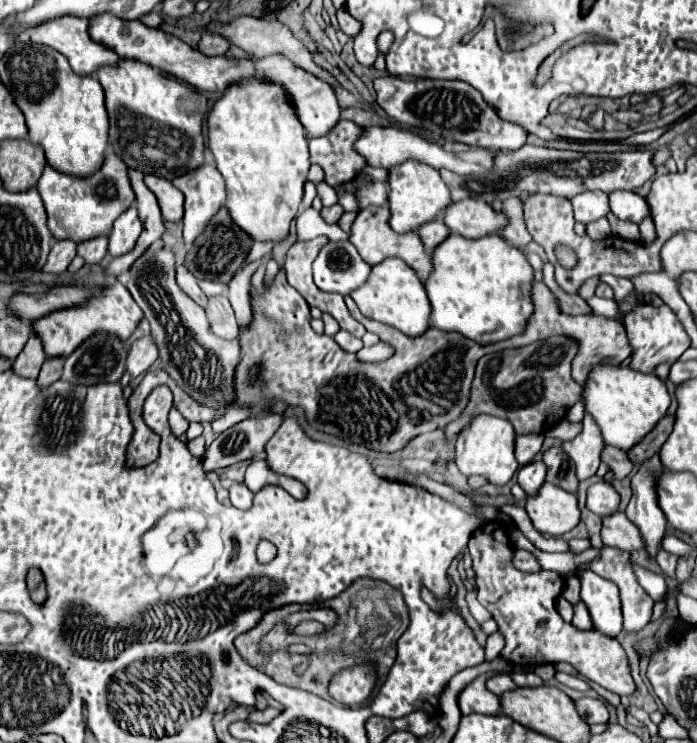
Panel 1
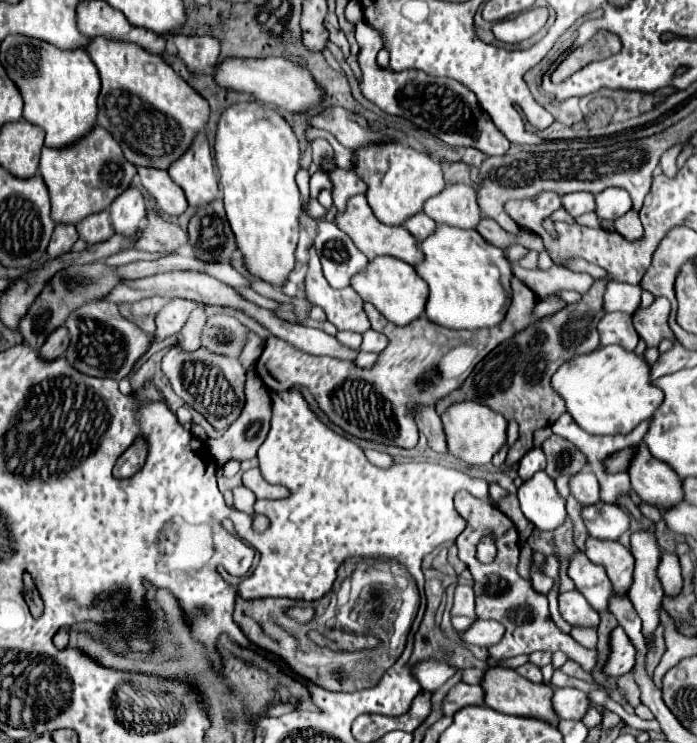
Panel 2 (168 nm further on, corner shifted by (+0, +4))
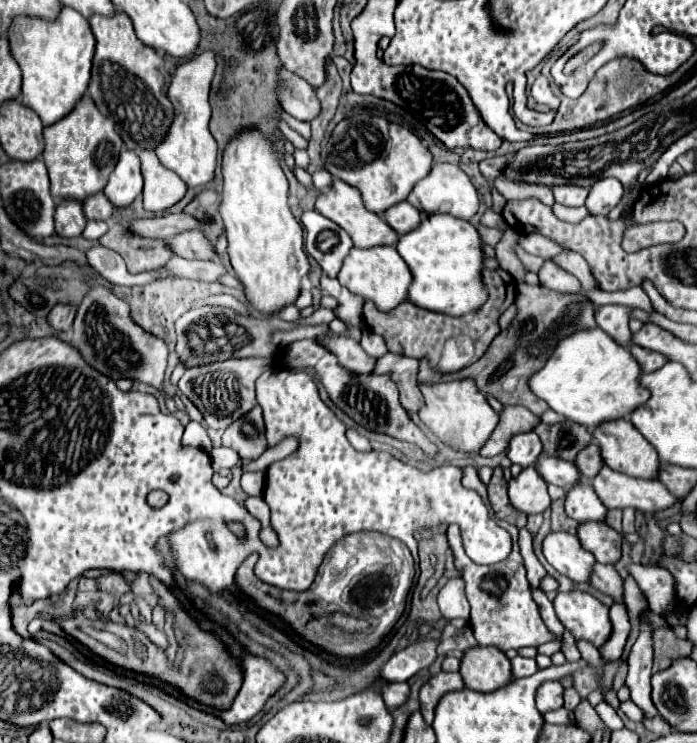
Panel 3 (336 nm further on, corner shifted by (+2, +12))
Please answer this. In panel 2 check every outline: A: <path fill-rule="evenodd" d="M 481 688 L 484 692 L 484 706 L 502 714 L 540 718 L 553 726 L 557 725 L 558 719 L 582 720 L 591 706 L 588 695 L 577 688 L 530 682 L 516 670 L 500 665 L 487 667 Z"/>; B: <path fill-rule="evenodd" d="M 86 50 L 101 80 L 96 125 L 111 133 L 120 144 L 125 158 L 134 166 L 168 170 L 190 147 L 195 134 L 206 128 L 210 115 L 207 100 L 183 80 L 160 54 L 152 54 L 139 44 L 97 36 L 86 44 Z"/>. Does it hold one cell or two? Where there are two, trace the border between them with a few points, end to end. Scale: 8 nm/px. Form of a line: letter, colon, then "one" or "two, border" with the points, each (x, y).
A: two, border (554, 687), (551, 694), (551, 706), (558, 718)
B: one

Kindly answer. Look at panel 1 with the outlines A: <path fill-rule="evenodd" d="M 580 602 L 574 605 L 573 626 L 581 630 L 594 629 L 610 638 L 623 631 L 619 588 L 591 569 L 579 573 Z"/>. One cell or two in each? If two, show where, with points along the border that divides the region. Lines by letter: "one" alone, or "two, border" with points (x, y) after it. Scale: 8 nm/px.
A: two, border (580, 601), (588, 610), (593, 628)

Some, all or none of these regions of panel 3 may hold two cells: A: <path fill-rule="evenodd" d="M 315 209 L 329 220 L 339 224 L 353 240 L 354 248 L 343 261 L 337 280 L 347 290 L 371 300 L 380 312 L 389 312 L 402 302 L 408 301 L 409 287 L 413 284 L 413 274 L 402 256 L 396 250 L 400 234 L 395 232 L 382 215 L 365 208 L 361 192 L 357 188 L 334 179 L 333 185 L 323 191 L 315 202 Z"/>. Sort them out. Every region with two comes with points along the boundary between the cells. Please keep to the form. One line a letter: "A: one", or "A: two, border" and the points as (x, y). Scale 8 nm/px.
A: two, border (354, 247), (366, 248), (375, 245), (393, 245), (395, 247)

